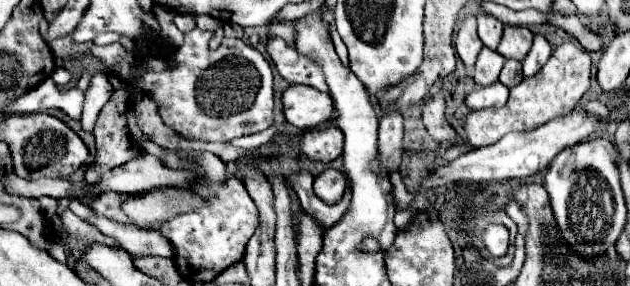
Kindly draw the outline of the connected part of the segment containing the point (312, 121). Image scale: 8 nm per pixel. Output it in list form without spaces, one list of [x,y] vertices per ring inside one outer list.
[[[291,85],[283,93],[283,107],[285,119],[299,129],[323,125],[333,115],[331,95],[305,85]]]

